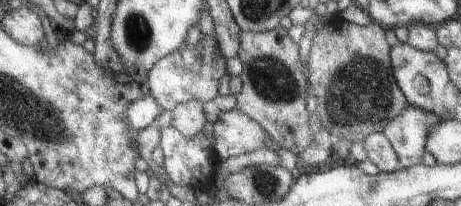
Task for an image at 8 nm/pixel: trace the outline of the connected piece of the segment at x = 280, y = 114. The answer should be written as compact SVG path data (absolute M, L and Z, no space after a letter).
M281 25L264 32L241 31L240 50L237 57L243 64L243 71L239 75L243 82L243 89L236 95L236 109L250 116L252 120L258 122L267 132L272 145L276 149L286 149L296 153L305 151L314 140L314 132L310 128L310 114L306 108L306 98L308 96L308 79L304 62L300 59L300 48L294 42L288 31Z

